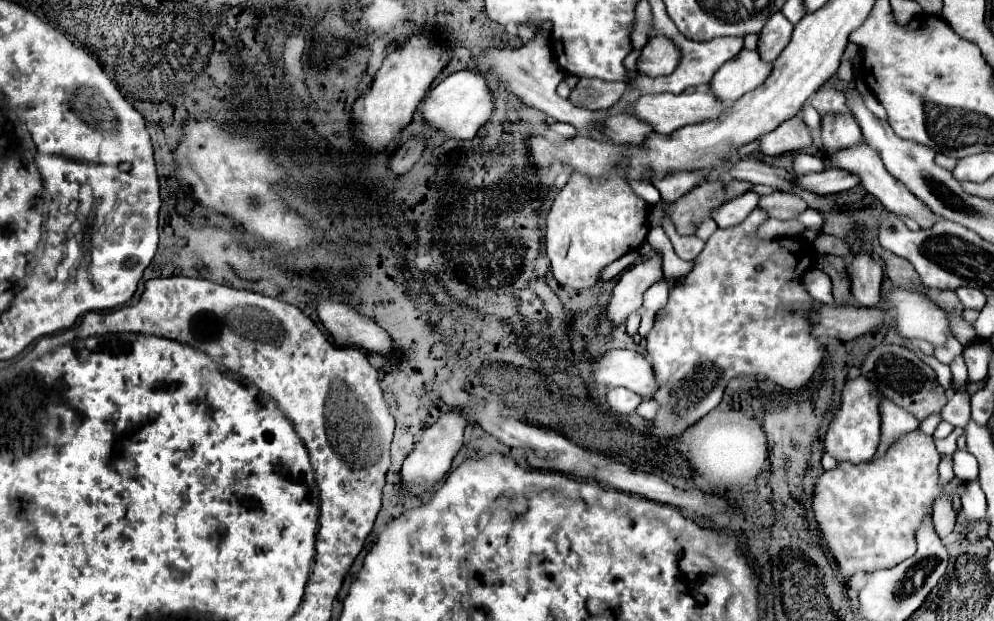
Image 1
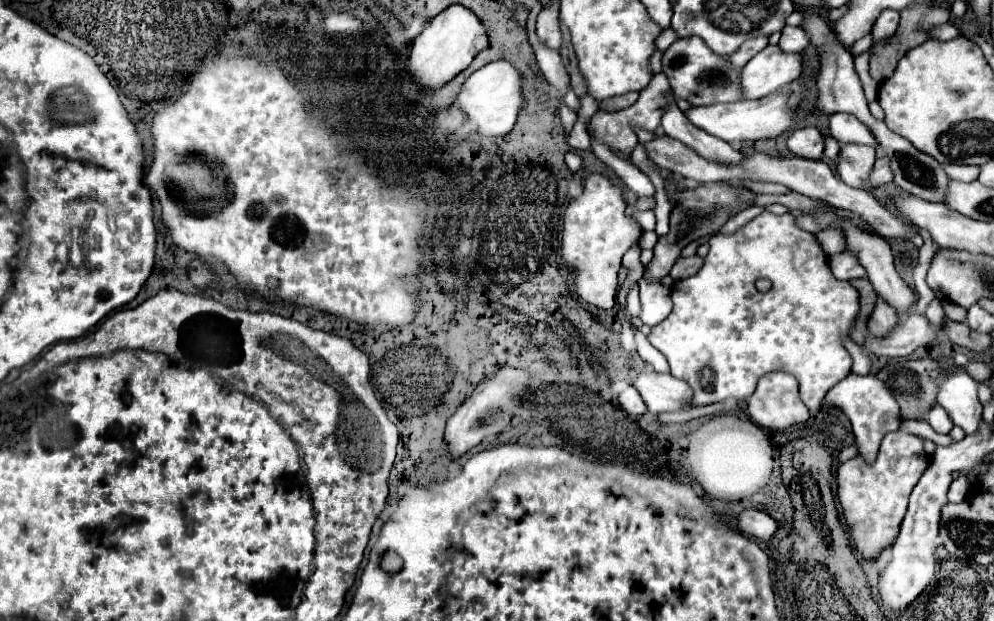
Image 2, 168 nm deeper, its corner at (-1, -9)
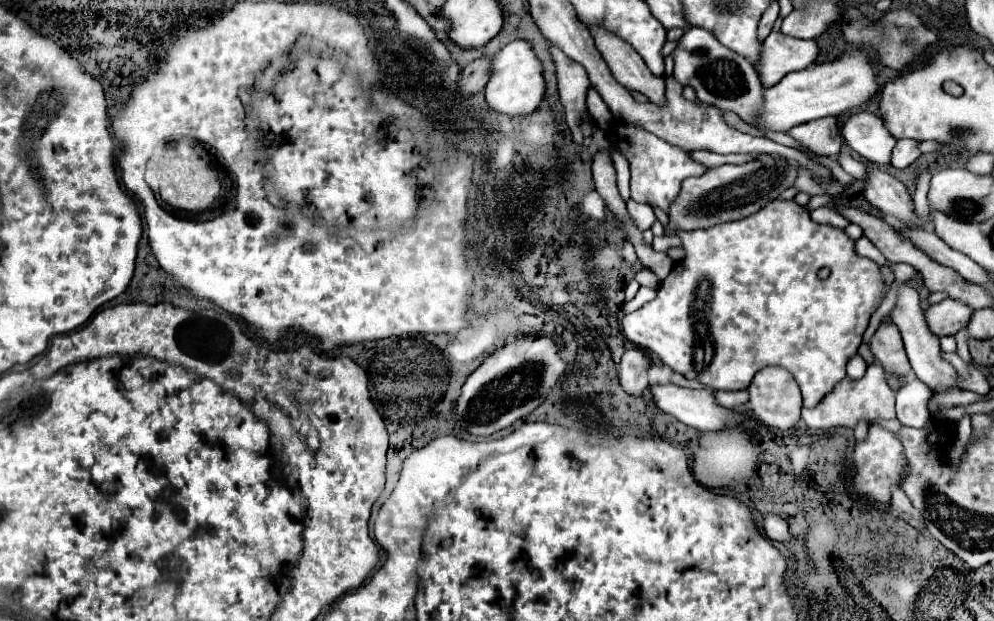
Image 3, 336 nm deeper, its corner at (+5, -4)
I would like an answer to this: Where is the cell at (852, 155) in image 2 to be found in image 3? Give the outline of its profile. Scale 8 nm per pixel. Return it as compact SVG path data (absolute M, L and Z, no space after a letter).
M869 163L863 185L863 197L881 213L893 215L899 221L905 221L905 225L919 225L913 217L913 201L905 185Z

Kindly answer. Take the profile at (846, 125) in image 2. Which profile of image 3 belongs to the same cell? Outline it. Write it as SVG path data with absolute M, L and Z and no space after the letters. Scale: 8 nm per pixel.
M867 111L849 115L841 127L841 137L857 155L877 165L885 165L895 147L895 139L883 121Z

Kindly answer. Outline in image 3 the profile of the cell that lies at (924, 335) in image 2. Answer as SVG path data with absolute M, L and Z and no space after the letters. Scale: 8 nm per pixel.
M945 299L937 305L931 305L925 311L925 321L933 335L945 337L945 335L955 335L961 327L965 327L971 313L973 309L969 309L967 305L953 299Z

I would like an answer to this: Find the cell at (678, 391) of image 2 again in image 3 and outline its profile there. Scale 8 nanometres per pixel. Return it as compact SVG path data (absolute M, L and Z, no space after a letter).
M651 385L653 403L667 415L699 431L717 431L741 423L741 415L715 403L707 389L685 389L679 385Z

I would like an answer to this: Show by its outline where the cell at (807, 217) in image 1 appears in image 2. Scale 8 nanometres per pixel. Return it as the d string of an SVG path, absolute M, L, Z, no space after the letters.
M829 228L829 230L823 230L823 232L819 232L817 234L817 238L819 238L819 242L823 244L823 248L825 248L825 252L829 254L829 256L833 256L833 254L839 254L839 252L845 252L847 250L847 240L845 240L845 234L839 230L839 228Z

